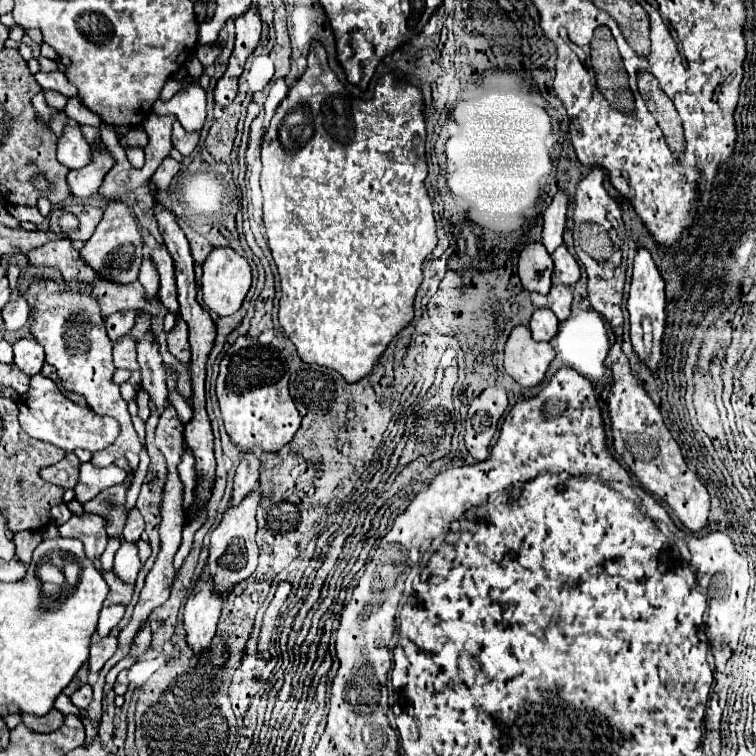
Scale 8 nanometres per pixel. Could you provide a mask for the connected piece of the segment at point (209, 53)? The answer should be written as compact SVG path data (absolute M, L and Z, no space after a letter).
M199 45L199 49L197 49L197 57L205 69L209 69L213 65L213 61L217 59L219 53L221 53L221 49L217 49L213 45Z

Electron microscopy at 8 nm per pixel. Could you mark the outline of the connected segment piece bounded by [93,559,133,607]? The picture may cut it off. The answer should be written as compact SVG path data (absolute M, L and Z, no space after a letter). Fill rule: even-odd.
M95 559L93 565L103 573L105 581L109 585L109 595L105 599L105 605L107 607L111 607L111 605L127 605L131 601L131 595L133 595L133 585L127 585L125 581L121 581L115 571L103 571L99 559Z

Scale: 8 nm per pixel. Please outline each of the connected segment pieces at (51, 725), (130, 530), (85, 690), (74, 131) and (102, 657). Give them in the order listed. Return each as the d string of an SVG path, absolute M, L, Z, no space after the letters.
M51 709L47 715L37 717L37 715L29 715L29 713L21 713L23 723L39 733L51 733L55 729L59 729L63 725L63 715L57 709Z
M133 508L128 516L127 522L123 529L123 537L127 542L135 542L140 539L145 529L145 521L137 508Z
M83 685L81 689L77 689L73 695L71 695L71 703L77 707L77 709L87 709L89 703L91 703L91 697L93 697L93 691L89 685Z
M65 125L63 135L57 139L57 159L69 169L81 169L91 161L89 143L85 141L81 127Z
M97 633L91 639L91 655L89 655L89 669L91 671L101 671L101 667L111 659L111 655L117 651L117 637L107 635L99 637Z

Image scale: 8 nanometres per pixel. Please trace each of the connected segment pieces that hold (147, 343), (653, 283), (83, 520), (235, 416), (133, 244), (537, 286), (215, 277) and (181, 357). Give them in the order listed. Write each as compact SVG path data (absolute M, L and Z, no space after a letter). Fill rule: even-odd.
M151 329L145 331L145 335L137 341L137 359L141 365L141 377L143 377L143 389L151 395L155 407L163 411L163 403L167 401L167 375L159 357L159 351L153 341Z
M639 247L635 253L633 261L633 277L631 277L631 287L629 287L629 299L627 299L627 311L629 311L629 321L631 321L631 343L639 359L651 369L657 371L657 365L661 361L661 337L665 331L665 281L659 275L659 269L651 257L651 253L645 247ZM643 323L649 323L649 337L651 337L651 347L647 351L645 345L645 329Z
M83 513L81 517L73 515L67 523L59 527L61 537L77 537L85 545L85 553L89 559L99 557L107 547L105 523L95 513Z
M239 337L223 355L215 385L225 431L241 453L277 453L287 445L301 425L301 415L289 395L289 369L283 359L257 339Z
M111 201L103 209L103 219L97 225L93 237L81 249L81 257L103 279L109 279L109 281L125 285L125 283L133 283L137 279L137 273L139 273L139 267L141 267L141 255L143 255L141 227L137 225L135 217L131 215L131 211L129 211L129 207L125 203Z
M529 243L519 257L519 279L529 293L543 293L551 289L553 261L543 243Z
M215 247L207 257L207 261L203 263L201 281L203 281L203 289L201 289L203 305L215 315L227 317L241 309L241 303L251 287L251 269L249 269L249 263L241 255L237 255L231 247Z
M177 319L177 325L167 335L167 349L169 349L169 353L177 361L181 361L183 365L189 365L189 359L191 359L187 335L189 335L189 327L187 327L187 323L183 319Z

